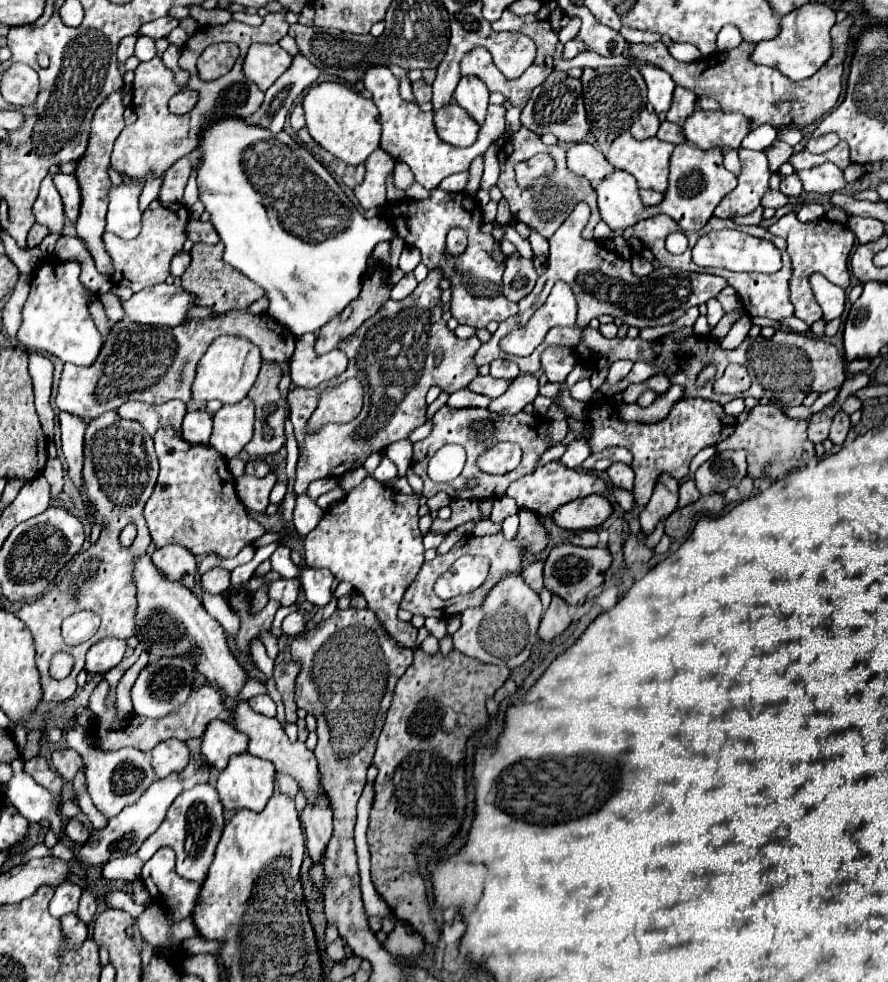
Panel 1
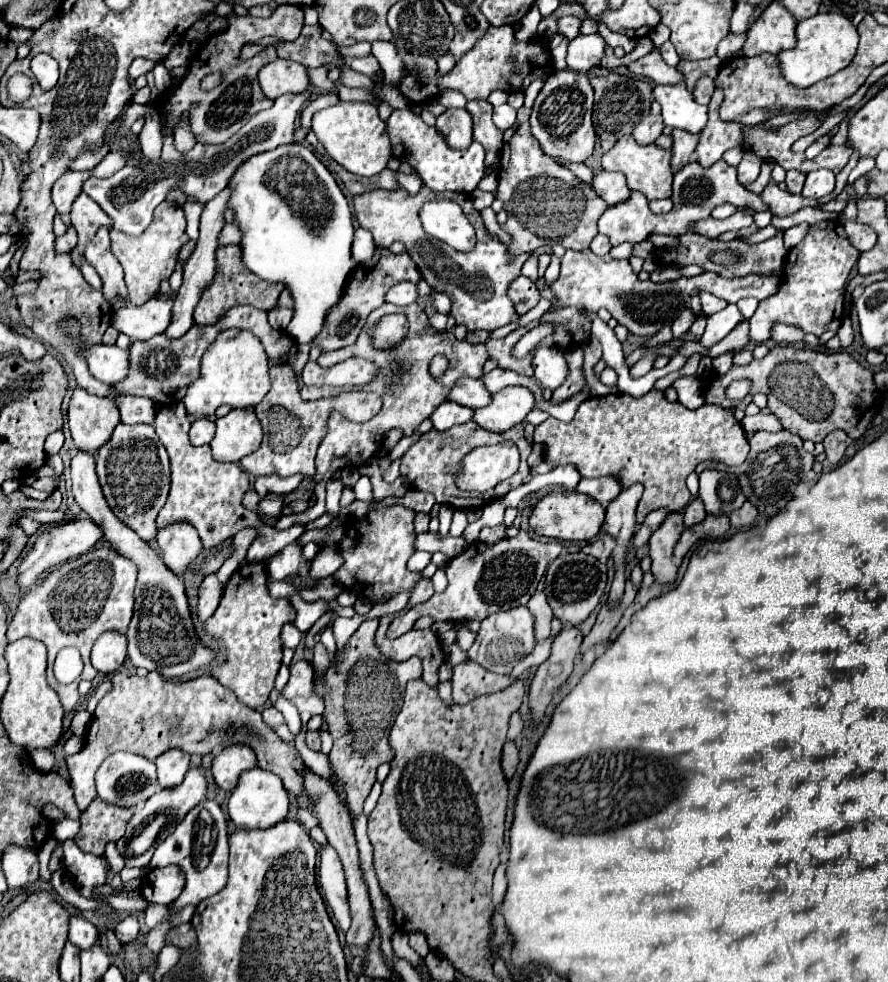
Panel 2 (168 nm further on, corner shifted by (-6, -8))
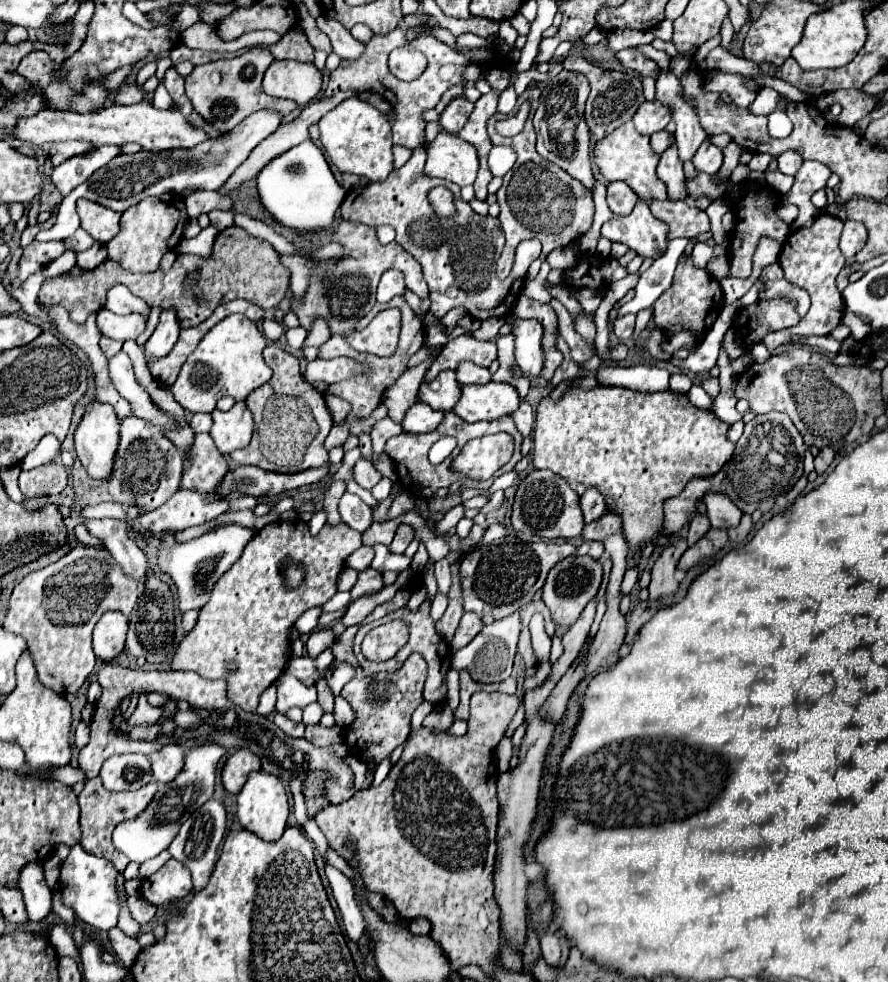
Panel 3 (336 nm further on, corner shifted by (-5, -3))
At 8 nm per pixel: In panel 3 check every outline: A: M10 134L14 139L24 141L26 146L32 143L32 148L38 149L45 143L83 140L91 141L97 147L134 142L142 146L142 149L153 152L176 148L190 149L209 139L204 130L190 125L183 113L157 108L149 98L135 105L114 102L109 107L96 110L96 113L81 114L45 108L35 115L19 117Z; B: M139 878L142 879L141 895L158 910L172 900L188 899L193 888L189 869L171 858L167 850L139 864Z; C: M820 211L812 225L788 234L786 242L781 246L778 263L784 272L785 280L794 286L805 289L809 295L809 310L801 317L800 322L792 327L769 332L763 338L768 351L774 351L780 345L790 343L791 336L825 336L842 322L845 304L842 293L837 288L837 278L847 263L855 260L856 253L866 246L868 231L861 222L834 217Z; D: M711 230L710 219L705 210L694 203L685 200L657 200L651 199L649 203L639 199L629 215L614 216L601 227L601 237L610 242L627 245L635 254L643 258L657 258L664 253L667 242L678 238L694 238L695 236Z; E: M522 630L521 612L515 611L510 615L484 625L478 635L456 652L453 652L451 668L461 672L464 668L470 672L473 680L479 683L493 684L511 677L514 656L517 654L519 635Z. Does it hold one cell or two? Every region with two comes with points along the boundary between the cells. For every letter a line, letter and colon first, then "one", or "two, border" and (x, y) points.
A: one
B: two, border (171, 858), (166, 860), (152, 874), (142, 879)
C: two, border (843, 219), (839, 249), (848, 262)
D: two, border (648, 203), (649, 210), (667, 225), (666, 238), (668, 240)
E: one

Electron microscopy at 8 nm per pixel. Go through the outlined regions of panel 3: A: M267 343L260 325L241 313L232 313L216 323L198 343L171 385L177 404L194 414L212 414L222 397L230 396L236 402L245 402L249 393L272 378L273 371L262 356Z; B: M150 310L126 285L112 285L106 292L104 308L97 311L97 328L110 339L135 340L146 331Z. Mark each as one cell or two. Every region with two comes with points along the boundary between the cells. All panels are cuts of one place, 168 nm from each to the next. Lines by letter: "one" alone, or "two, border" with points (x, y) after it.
A: one
B: two, border (104, 308), (118, 314), (136, 311), (146, 316)

